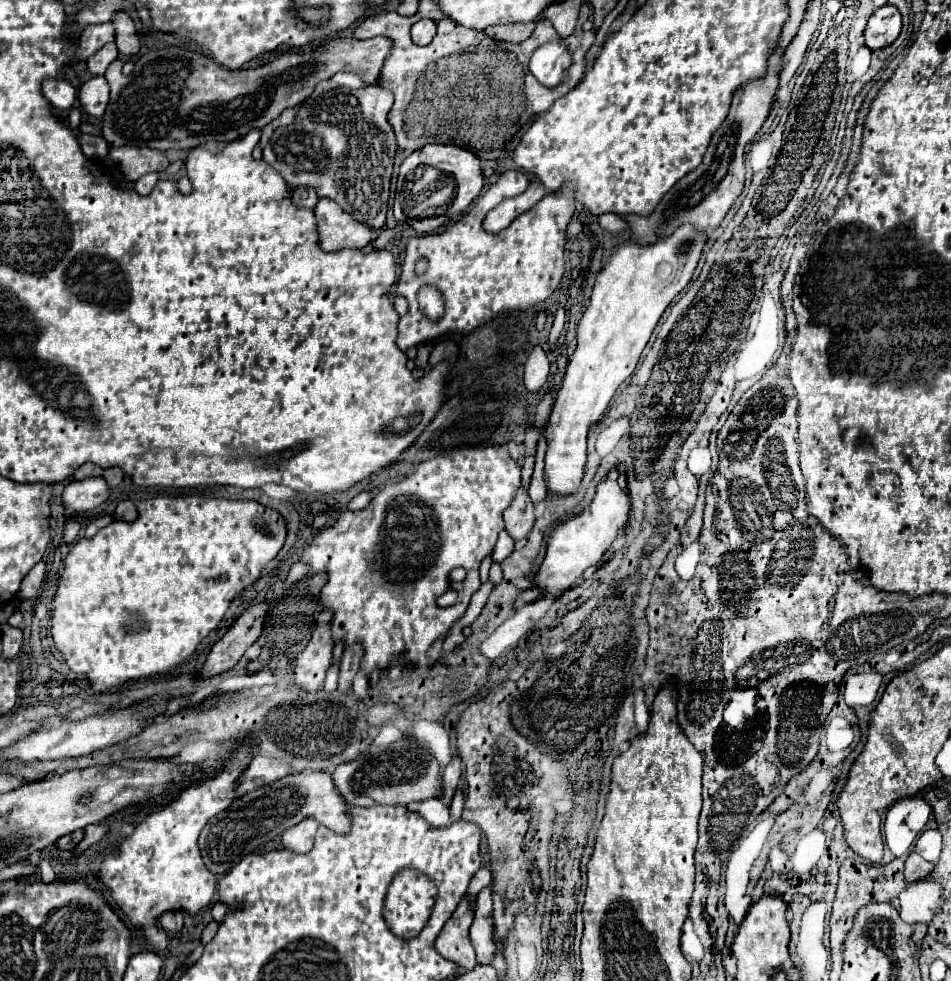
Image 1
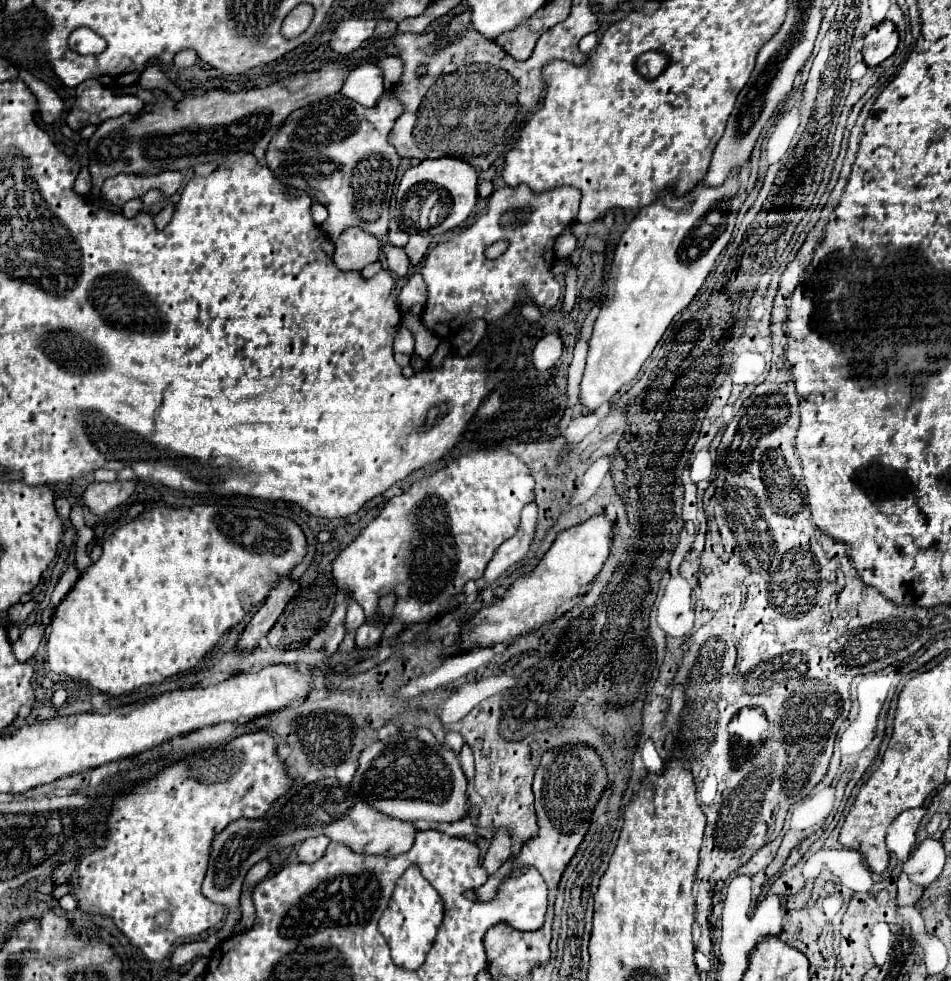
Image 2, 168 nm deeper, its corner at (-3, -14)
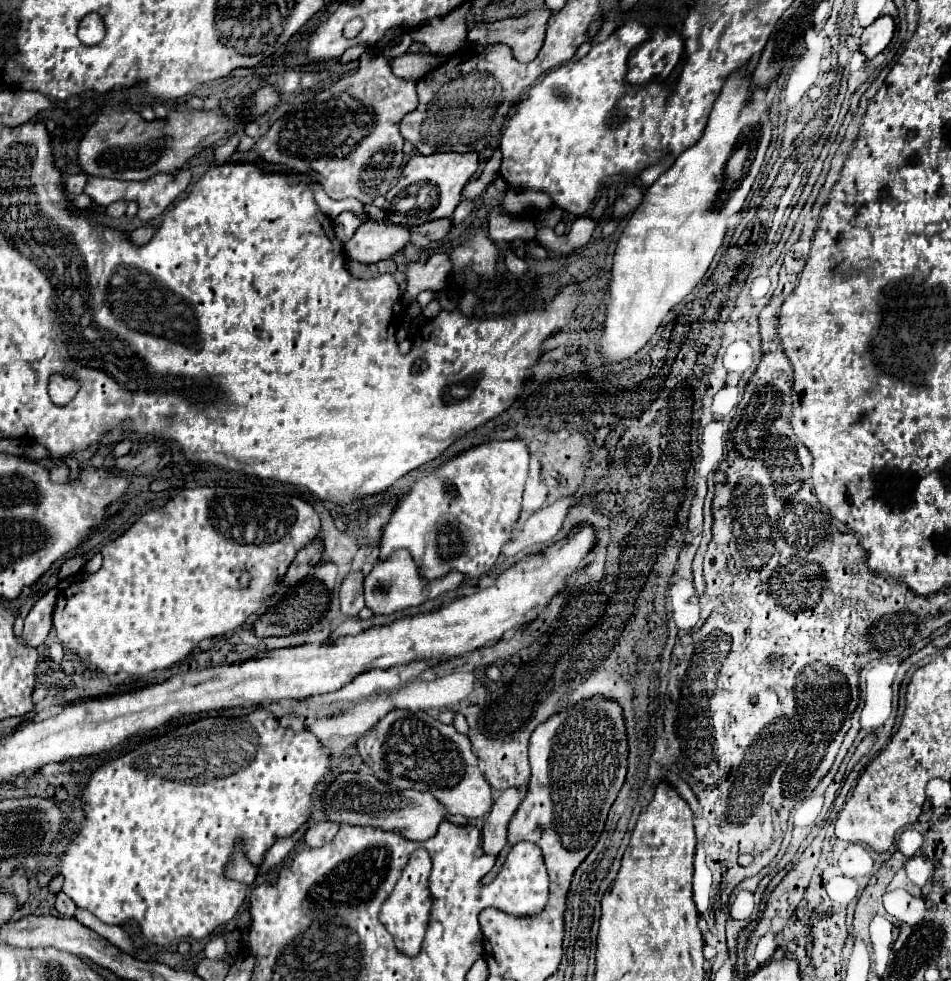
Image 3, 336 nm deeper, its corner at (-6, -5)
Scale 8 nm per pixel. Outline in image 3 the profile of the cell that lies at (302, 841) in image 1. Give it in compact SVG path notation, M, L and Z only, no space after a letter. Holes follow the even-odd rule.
M320 821L320 823L314 823L306 835L304 835L304 841L308 847L324 847L326 843L330 843L334 839L334 835L338 833L340 825L336 823L328 823L328 821Z

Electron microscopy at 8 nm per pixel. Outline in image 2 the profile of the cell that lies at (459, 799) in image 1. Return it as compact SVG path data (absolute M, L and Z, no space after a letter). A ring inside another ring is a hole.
M463 744L461 752L459 752L459 760L461 760L461 766L463 766L465 776L471 780L473 774L475 774L475 768L473 768L473 752L471 752L471 748L467 744Z

